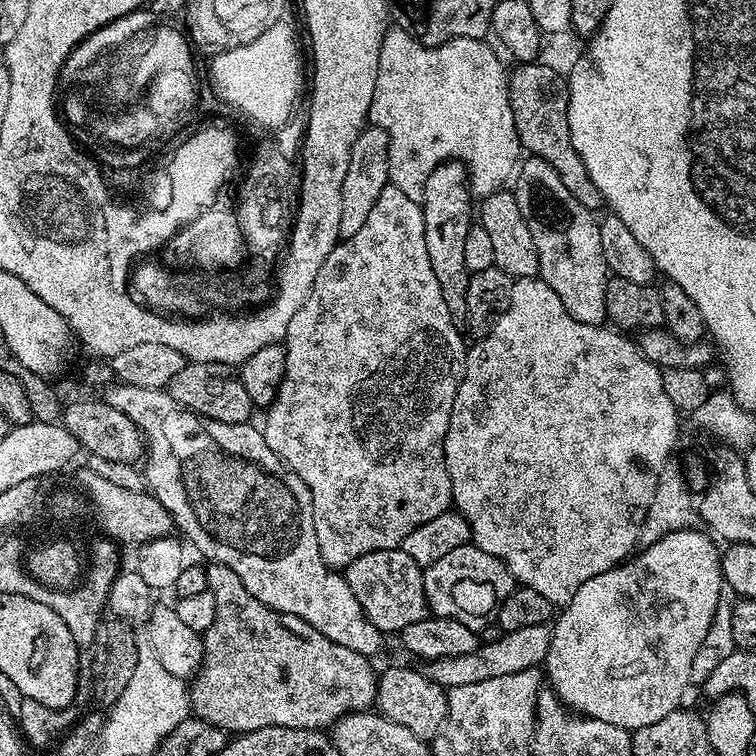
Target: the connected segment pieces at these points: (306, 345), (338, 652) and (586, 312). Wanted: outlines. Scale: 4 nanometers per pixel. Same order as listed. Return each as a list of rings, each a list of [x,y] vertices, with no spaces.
[[[389,182],[378,202],[374,202],[358,234],[348,240],[340,240],[326,262],[322,262],[322,270],[318,270],[314,278],[310,298],[306,298],[302,310],[290,318],[288,334],[282,341],[286,350],[286,374],[274,402],[266,410],[265,416],[268,417],[262,423],[270,450],[274,450],[276,457],[283,460],[285,469],[298,474],[298,478],[302,478],[310,490],[314,506],[314,534],[318,534],[318,550],[329,568],[343,570],[367,552],[399,548],[406,534],[418,530],[418,526],[430,522],[430,518],[449,511],[452,504],[452,475],[448,473],[444,457],[444,439],[454,398],[464,377],[466,355],[466,343],[460,337],[456,324],[457,321],[450,314],[450,306],[446,306],[446,298],[442,298],[442,286],[438,286],[438,278],[434,278],[430,254],[426,254],[424,209],[418,202],[406,198],[406,194],[402,194],[396,184]]]
[[[209,563],[207,570],[208,592],[214,594],[214,622],[202,633],[204,661],[200,663],[200,668],[190,680],[190,712],[195,719],[205,720],[229,734],[253,732],[262,730],[266,726],[324,730],[348,713],[362,712],[371,709],[376,704],[378,672],[377,669],[372,669],[373,661],[369,657],[358,654],[354,650],[346,650],[346,646],[338,646],[338,642],[330,642],[330,638],[326,638],[326,634],[314,630],[314,626],[310,626],[302,618],[294,618],[294,614],[267,608],[265,604],[258,602],[258,598],[254,598],[254,594],[250,594],[250,590],[246,590],[246,586],[242,586],[242,578],[238,578],[238,574],[234,574],[234,570],[230,570],[230,566]]]
[[[535,158],[526,160],[519,165],[514,191],[534,238],[540,267],[538,275],[558,298],[562,298],[562,306],[566,306],[578,322],[603,325],[608,320],[606,292],[610,273],[602,254],[602,234],[597,217],[592,217],[595,216],[593,209],[582,206],[582,202],[562,186],[562,178],[554,174],[550,162]]]

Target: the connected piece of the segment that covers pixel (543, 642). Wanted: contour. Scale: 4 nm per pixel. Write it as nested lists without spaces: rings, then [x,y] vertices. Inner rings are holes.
[[[548,624],[526,626],[526,630],[506,632],[498,642],[480,644],[470,654],[447,656],[441,660],[430,660],[426,664],[426,675],[435,684],[445,690],[456,686],[469,685],[472,682],[483,682],[486,678],[497,678],[504,674],[518,674],[527,668],[540,668],[548,659],[552,629]]]

